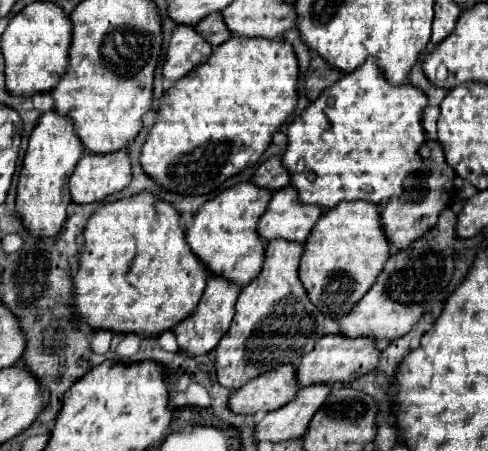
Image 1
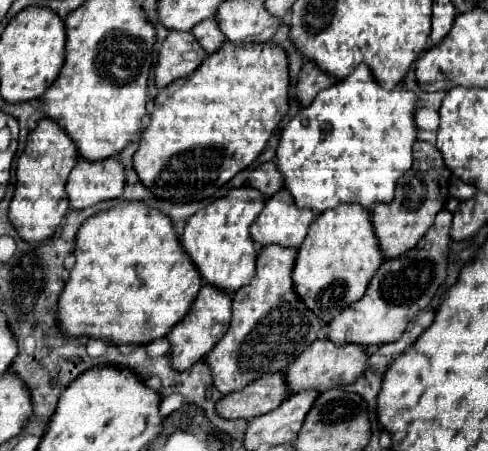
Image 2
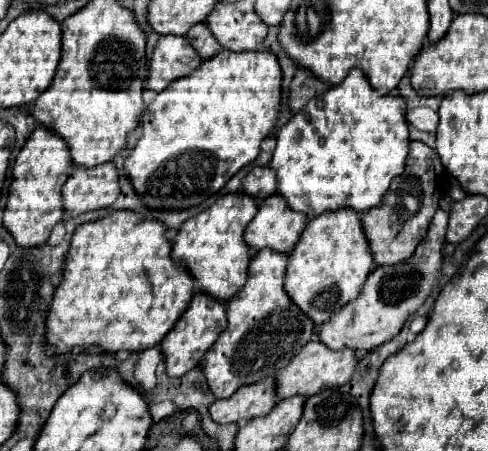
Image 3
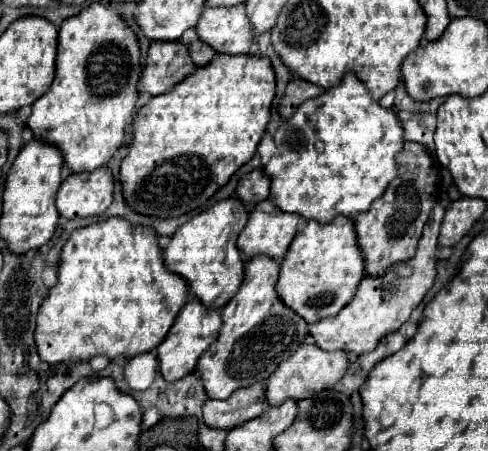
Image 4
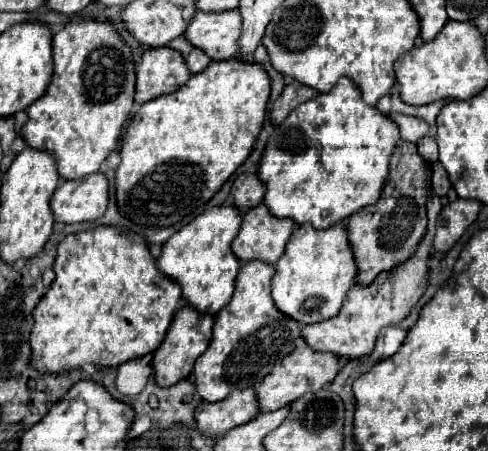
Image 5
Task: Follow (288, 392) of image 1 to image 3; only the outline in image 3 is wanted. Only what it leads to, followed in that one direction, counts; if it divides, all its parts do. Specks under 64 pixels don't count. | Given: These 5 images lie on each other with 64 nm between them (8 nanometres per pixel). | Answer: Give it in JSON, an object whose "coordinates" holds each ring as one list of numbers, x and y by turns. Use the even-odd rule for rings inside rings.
{"coordinates":[[264,378,248,388,240,388,240,392,234,392,230,398,216,400,210,406,210,416,220,424,242,424,246,420,268,414,276,402,276,380]]}

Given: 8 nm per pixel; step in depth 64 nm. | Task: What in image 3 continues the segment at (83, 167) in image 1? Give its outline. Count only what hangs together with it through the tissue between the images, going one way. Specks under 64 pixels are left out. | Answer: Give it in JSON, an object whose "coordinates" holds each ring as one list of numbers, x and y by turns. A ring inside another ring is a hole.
{"coordinates":[[114,162,100,164,96,168,74,166,72,174,62,186,62,196,64,196,64,210,70,216,112,206,120,196,118,170]]}

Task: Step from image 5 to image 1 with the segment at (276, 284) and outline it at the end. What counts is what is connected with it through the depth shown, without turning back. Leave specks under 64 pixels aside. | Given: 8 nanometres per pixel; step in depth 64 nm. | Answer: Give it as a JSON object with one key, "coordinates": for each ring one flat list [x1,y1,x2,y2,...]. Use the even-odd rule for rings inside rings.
{"coordinates":[[366,200,356,204,340,202,336,208,326,210,316,228,312,228,300,262,300,280,316,308,330,318,340,320,374,286,390,258,390,248,392,244,384,232,378,204]]}

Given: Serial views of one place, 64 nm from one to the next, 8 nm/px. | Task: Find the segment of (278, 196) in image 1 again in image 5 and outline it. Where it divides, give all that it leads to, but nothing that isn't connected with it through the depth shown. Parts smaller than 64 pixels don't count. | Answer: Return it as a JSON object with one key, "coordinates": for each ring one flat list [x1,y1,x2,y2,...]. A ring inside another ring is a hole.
{"coordinates":[[264,204,250,208,244,214,242,228,232,242,232,250,242,262,264,260,276,264,284,254,284,244,290,240,294,230,292,220,272,216]]}

